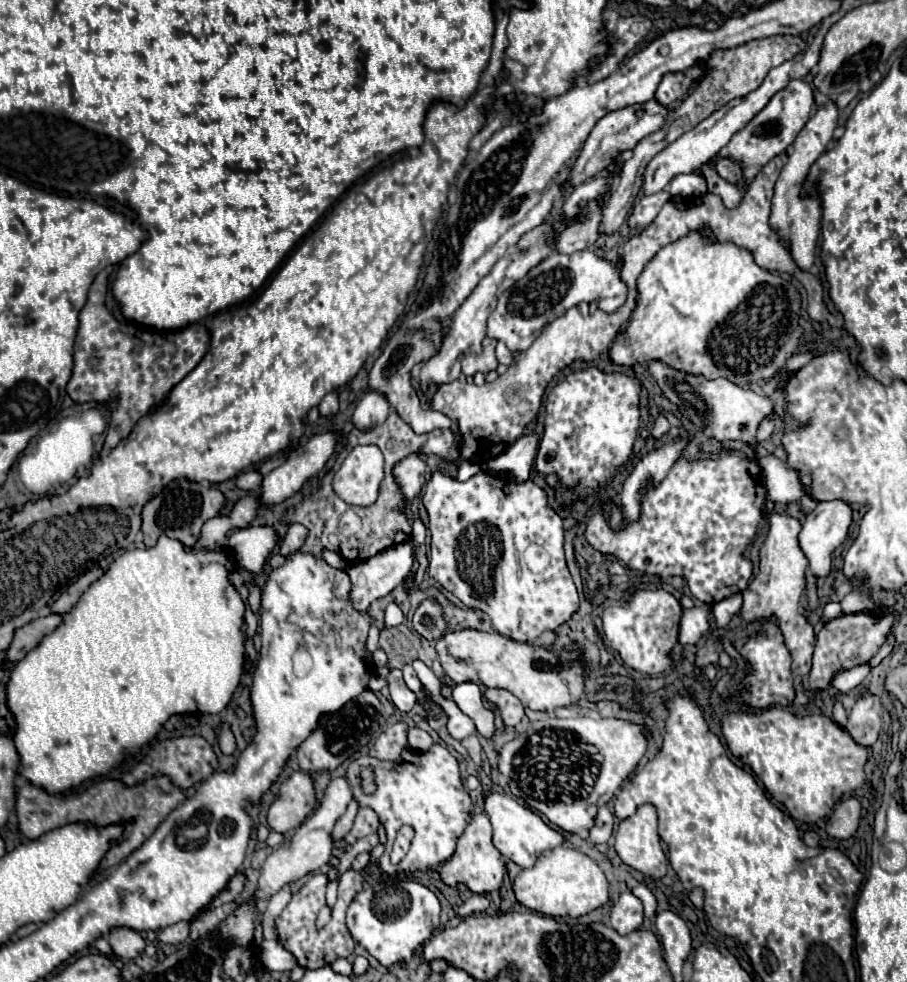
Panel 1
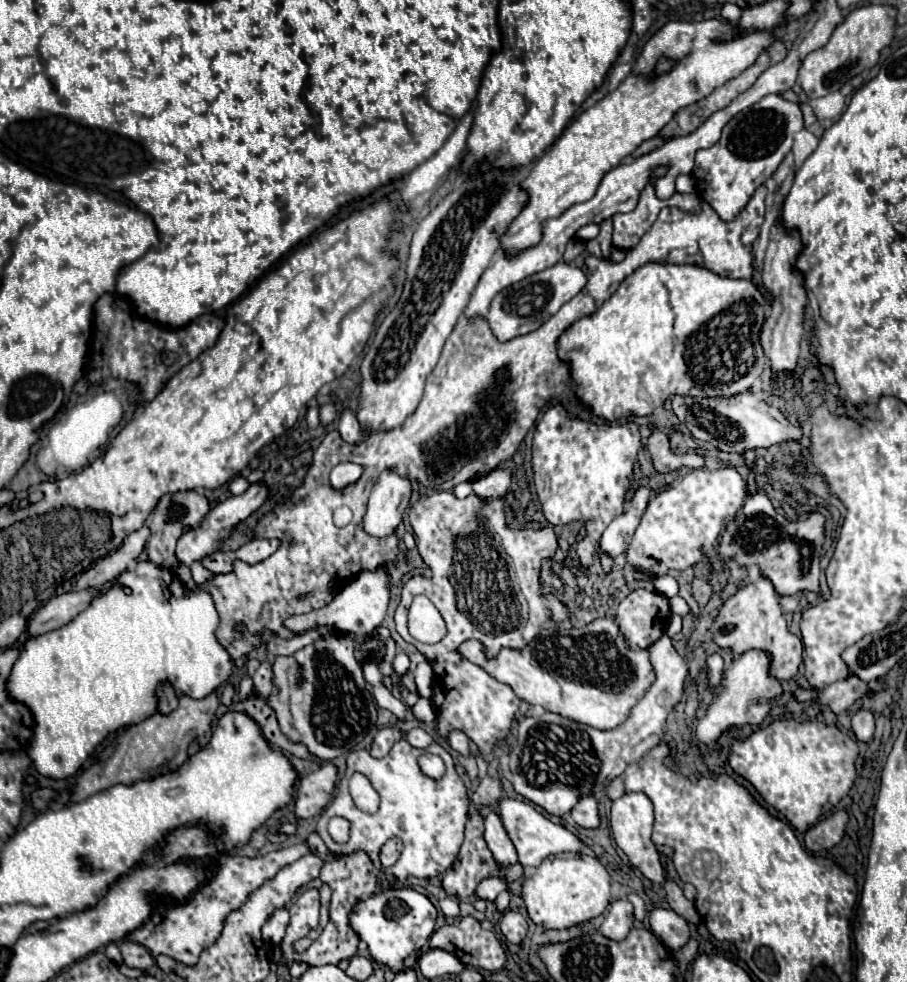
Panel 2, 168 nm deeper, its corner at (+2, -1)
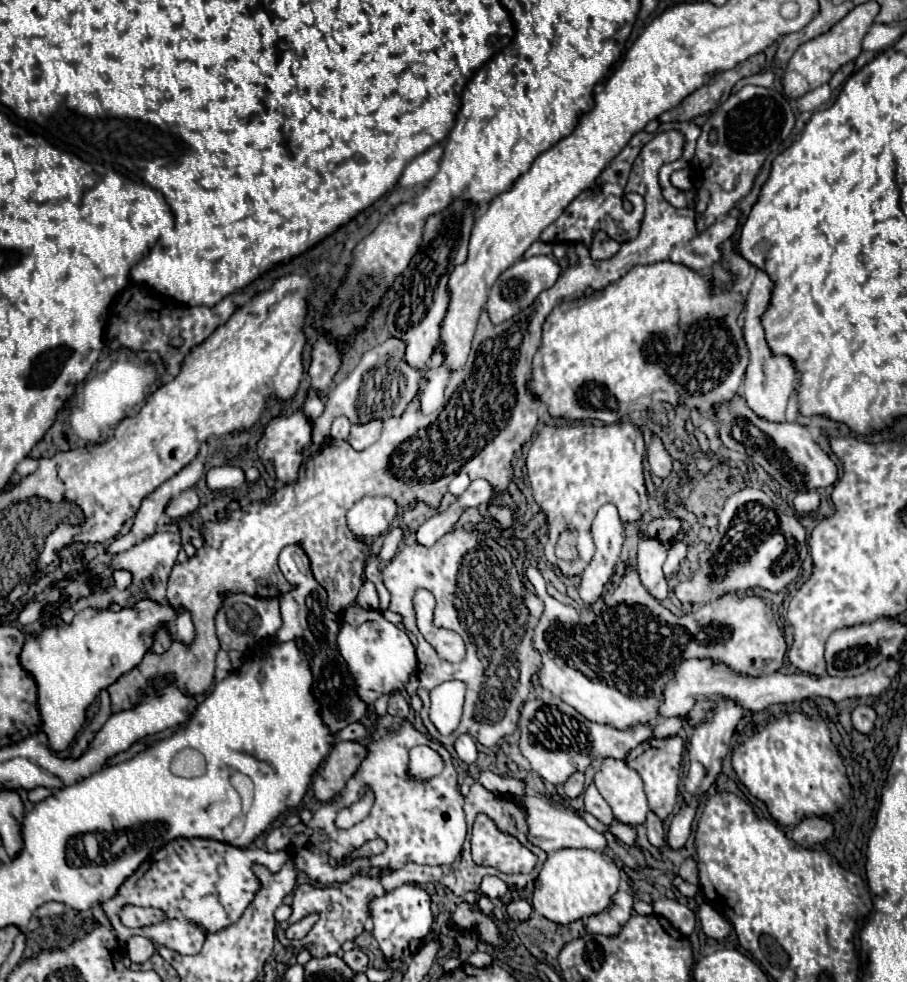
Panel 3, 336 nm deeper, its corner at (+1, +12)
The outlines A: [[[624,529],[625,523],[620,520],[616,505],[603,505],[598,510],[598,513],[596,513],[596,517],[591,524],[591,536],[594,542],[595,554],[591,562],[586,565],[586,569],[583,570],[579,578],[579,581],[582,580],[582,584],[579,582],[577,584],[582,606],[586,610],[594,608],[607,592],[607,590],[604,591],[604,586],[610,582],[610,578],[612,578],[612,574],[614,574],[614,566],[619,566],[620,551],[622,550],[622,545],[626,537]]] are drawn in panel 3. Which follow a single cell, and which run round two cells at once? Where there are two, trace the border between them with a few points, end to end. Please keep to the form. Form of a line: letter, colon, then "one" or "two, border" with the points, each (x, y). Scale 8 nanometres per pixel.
A: one

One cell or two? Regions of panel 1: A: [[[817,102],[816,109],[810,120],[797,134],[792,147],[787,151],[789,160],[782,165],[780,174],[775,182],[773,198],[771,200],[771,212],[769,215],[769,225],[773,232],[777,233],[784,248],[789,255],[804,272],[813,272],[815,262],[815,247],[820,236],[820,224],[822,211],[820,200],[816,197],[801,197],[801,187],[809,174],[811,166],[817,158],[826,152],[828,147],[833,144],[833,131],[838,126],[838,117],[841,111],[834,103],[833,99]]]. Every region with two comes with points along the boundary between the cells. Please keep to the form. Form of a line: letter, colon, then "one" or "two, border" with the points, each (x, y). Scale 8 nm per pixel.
A: one

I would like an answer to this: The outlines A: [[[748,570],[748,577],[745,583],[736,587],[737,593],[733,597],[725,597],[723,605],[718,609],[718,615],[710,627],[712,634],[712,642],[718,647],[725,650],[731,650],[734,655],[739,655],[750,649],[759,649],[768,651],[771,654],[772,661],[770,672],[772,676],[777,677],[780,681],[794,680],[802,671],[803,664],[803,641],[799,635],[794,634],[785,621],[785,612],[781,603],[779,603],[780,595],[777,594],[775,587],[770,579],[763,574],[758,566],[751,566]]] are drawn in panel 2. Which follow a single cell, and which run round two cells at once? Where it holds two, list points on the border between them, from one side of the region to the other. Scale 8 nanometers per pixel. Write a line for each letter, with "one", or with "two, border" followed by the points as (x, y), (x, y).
A: one

